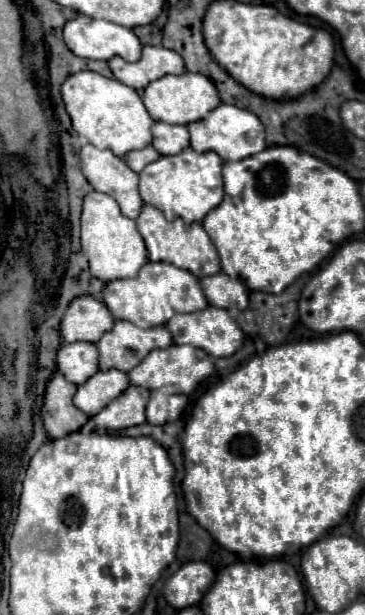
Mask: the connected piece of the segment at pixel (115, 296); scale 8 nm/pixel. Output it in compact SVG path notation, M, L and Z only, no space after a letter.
M147 262L135 278L121 278L105 284L103 302L115 320L127 320L135 326L163 326L177 312L205 310L207 298L201 290L199 278L167 262Z

